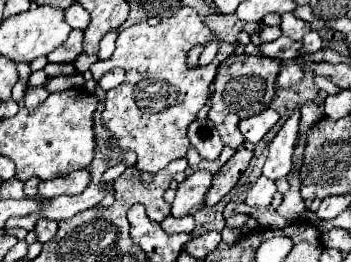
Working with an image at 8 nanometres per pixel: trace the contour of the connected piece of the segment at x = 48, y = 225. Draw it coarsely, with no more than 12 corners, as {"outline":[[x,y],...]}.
{"outline":[[39,221],[35,227],[39,243],[57,233],[57,221]]}

